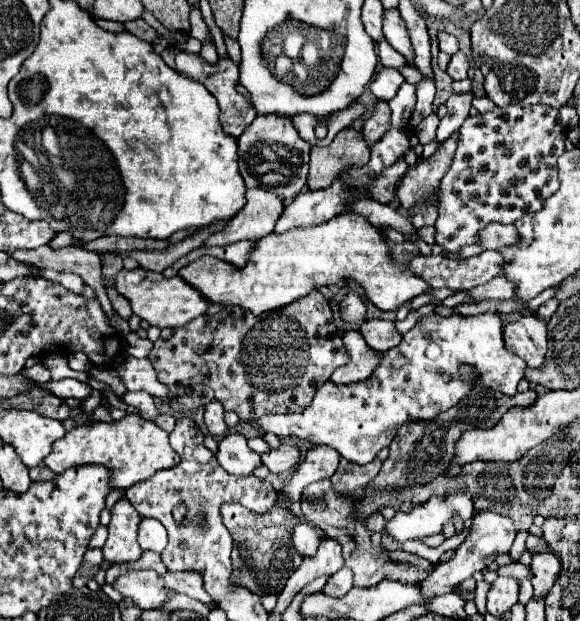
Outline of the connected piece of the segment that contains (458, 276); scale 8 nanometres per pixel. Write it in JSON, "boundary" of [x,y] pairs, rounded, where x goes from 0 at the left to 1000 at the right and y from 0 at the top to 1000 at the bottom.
{"boundary":[[[834,404],[831,411],[807,417],[717,411],[703,430],[710,433],[710,440],[741,456],[745,465],[772,462],[783,469],[803,469],[821,459],[834,459],[848,446],[862,443],[866,427],[869,414],[862,414],[862,404]]]}

